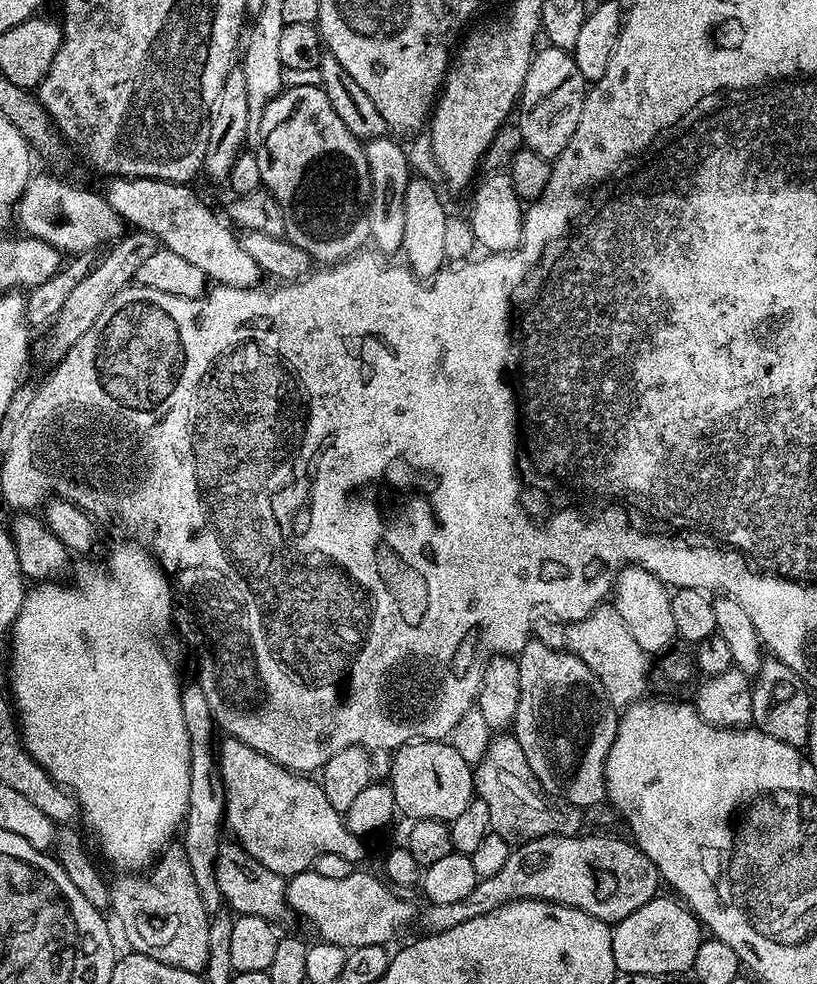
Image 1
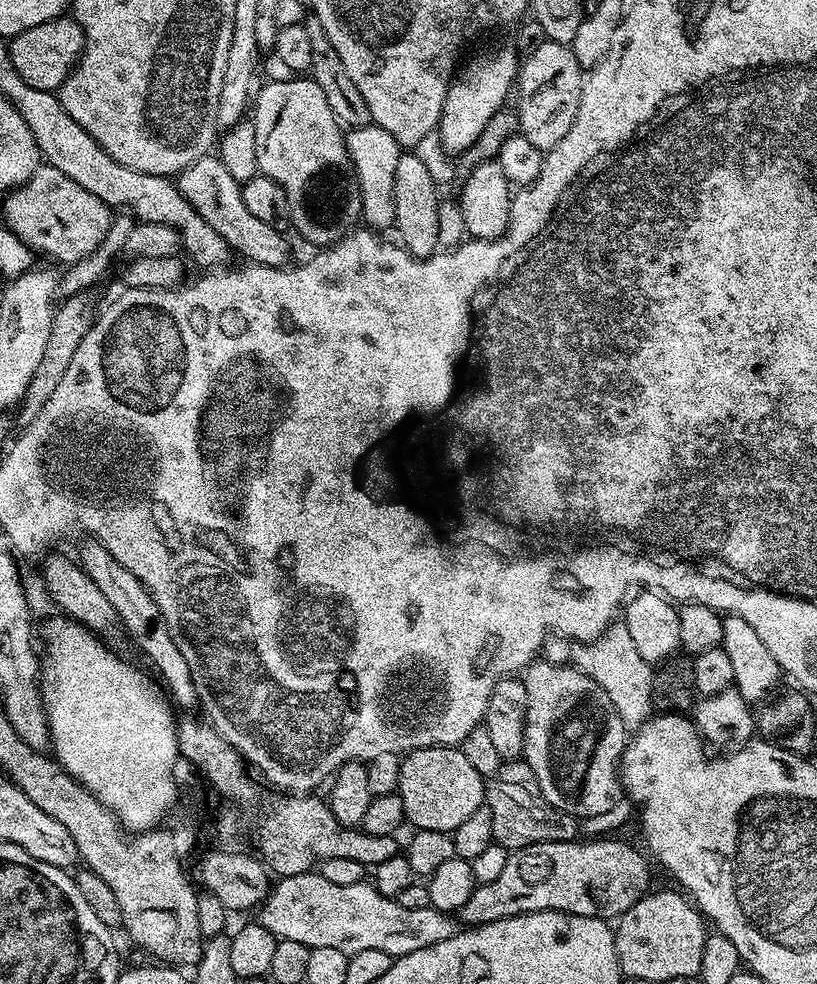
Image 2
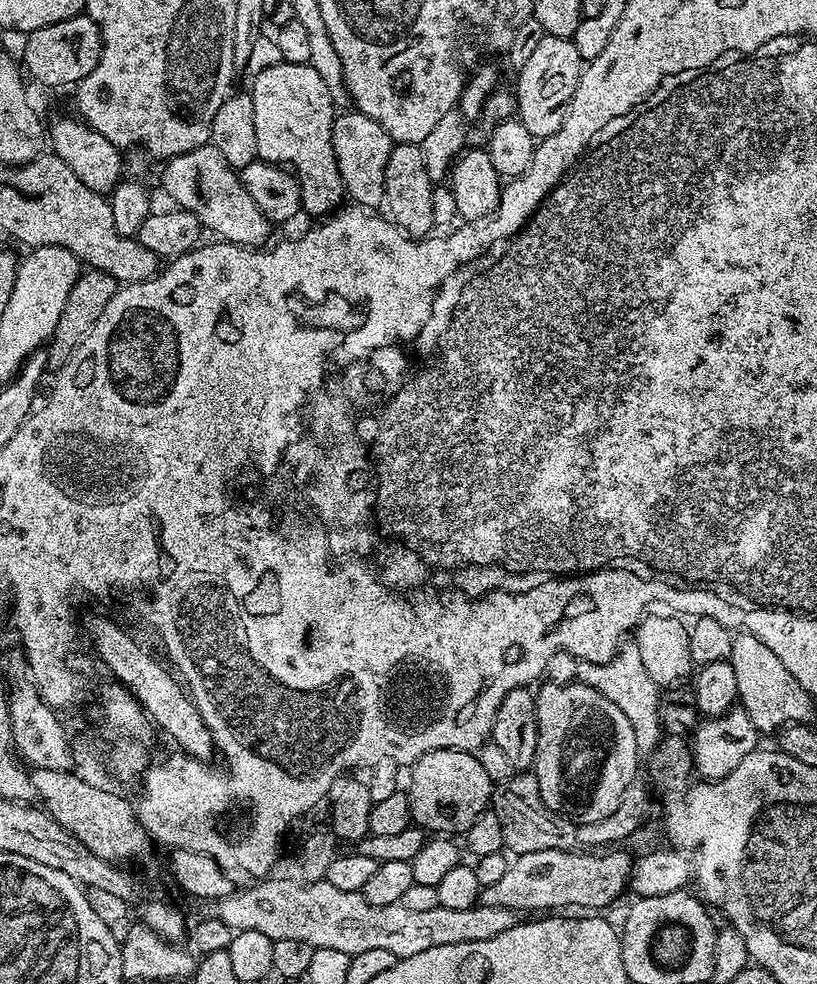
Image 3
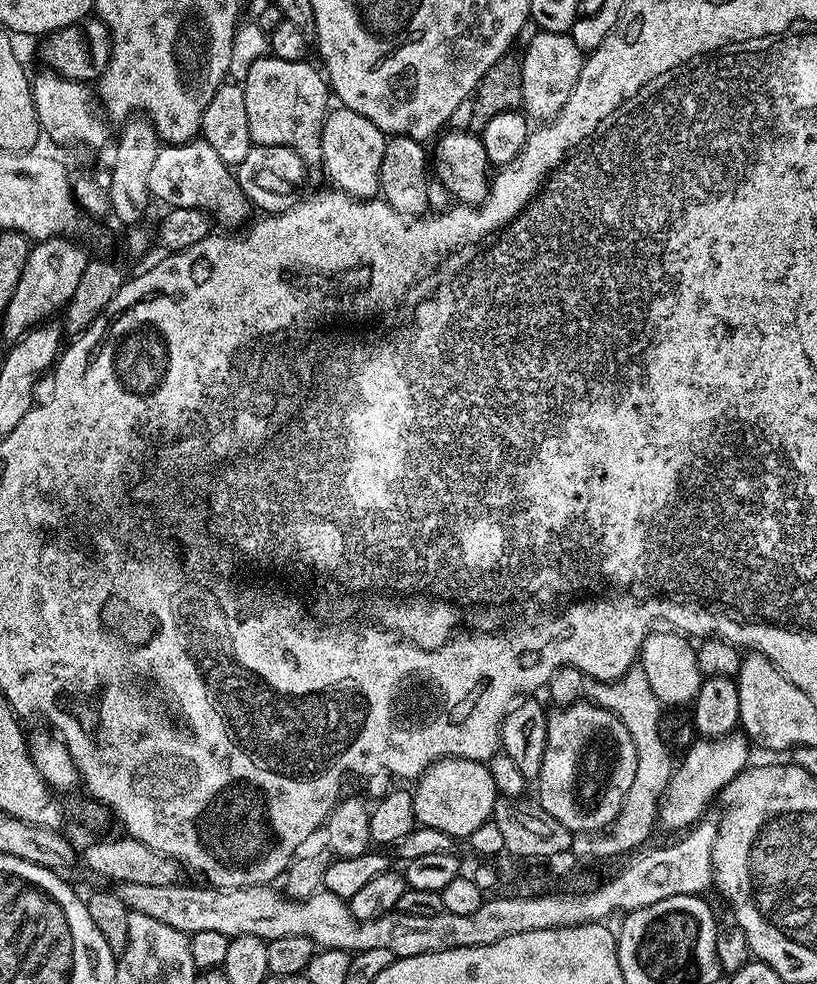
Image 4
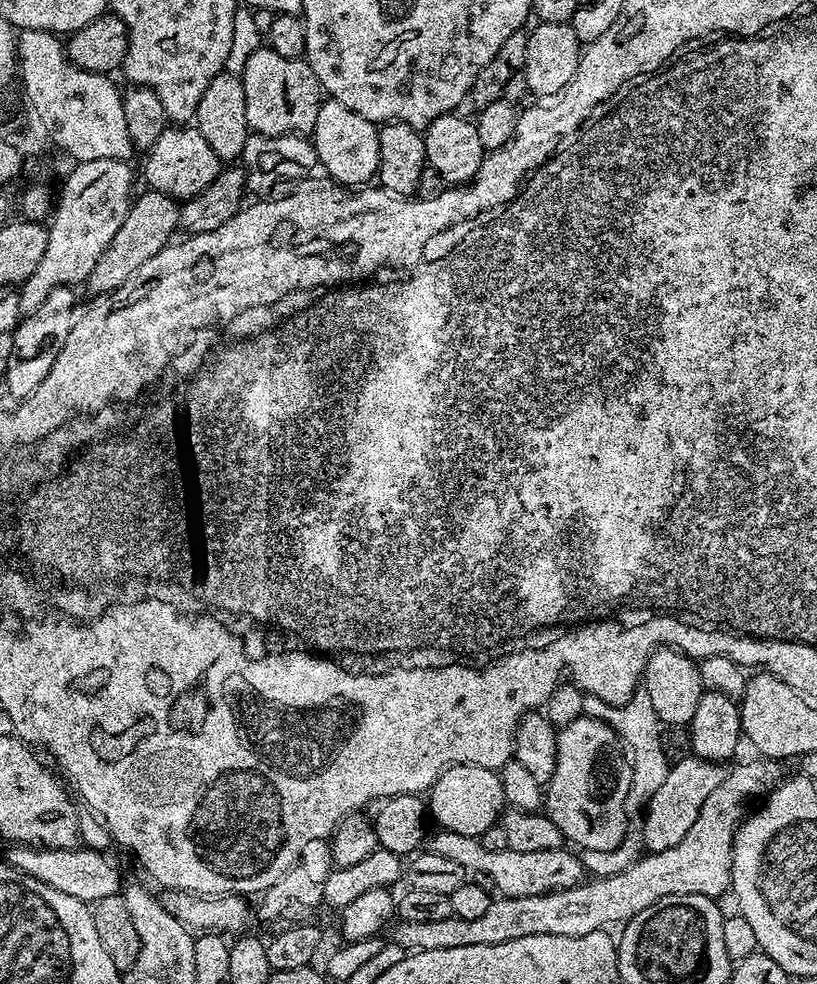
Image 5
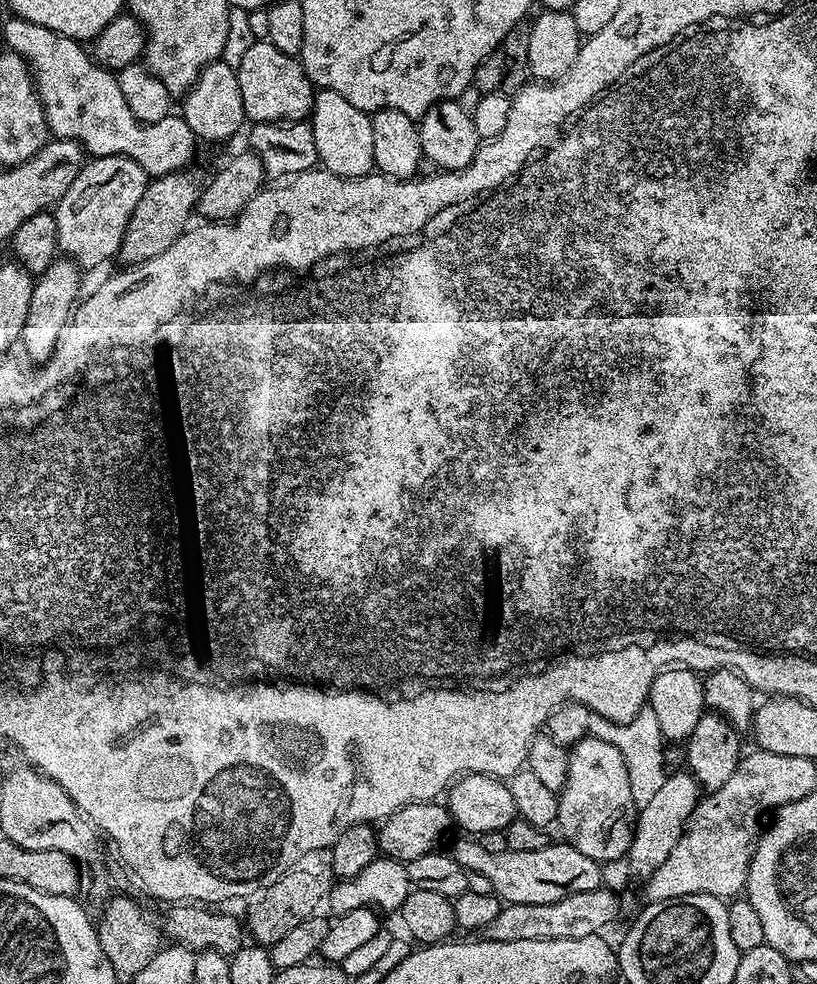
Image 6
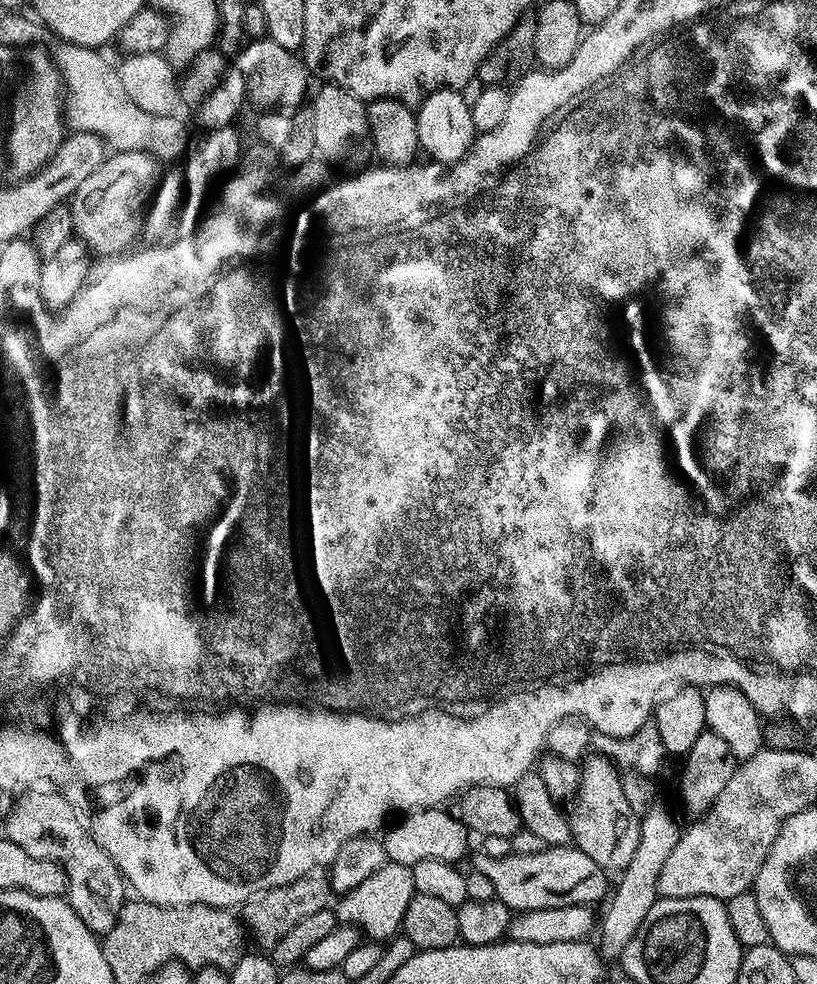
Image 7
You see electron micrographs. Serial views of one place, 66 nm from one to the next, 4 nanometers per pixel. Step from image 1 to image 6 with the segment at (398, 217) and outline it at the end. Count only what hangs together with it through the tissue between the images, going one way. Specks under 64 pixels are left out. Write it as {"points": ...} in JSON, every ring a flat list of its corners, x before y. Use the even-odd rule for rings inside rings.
{"points":[[319,89,315,93,310,113,310,127,314,134,314,146,316,147,316,159,322,165,323,171,332,172,335,176,345,176,348,180,354,180,357,176,367,176,374,168,374,130,372,118,369,113,358,110,342,94,334,90]]}

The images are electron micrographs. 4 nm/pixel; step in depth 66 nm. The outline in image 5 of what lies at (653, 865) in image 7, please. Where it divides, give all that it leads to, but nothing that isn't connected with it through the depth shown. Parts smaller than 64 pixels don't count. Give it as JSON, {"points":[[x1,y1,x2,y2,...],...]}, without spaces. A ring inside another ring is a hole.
{"points":[[685,754,677,764,675,761,668,769,666,782,662,782,658,794,654,794,654,798,650,798,647,808,644,810,642,831,645,849,648,852,661,852,670,850,670,846,678,846,678,842,682,842,682,838,686,838,690,826,694,826,694,822,698,822,698,814,702,810,706,798,710,798,710,794,714,794,714,790,718,790,718,786,722,786,722,782,728,777,728,774,729,769,723,763,715,760,700,760,691,754]]}

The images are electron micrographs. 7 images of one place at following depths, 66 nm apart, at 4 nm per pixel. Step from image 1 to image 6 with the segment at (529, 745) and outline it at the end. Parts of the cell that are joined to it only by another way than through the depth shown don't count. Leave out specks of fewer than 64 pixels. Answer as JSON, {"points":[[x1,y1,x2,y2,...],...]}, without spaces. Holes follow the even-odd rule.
{"points":[[589,735,571,745,566,782,556,802,556,824,566,843,598,862,625,859,632,845,633,825,628,811,633,808,626,762,618,749]]}

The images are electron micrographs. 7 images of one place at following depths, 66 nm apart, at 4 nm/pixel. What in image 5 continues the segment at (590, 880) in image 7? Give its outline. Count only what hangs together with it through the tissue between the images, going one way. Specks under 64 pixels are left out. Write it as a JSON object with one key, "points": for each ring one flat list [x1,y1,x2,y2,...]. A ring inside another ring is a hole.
{"points":[[440,828,436,833,429,835,426,840,427,851,440,855,450,862,462,866,465,873,486,874,491,877,494,889,500,896,526,898,557,892,583,884,586,879,584,863,580,861,575,851,555,848,554,850,482,850,479,839,466,834,454,834,450,830],[572,851,572,852,568,852]]}

